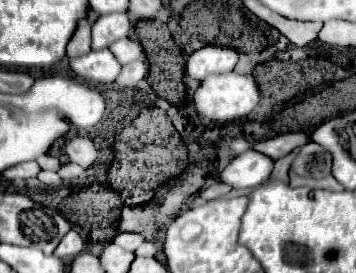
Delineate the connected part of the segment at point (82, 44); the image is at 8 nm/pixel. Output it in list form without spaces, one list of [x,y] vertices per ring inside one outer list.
[[[92,17],[90,19],[84,19],[78,25],[74,37],[68,43],[68,53],[66,53],[68,59],[74,59],[74,57],[80,57],[80,55],[90,53],[90,27],[92,27]]]

